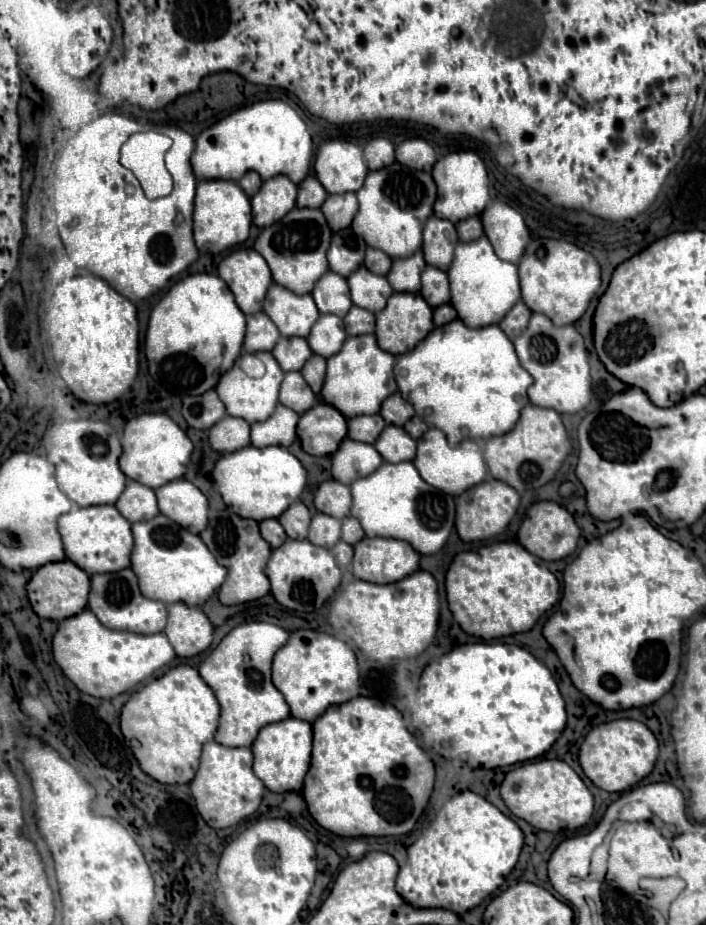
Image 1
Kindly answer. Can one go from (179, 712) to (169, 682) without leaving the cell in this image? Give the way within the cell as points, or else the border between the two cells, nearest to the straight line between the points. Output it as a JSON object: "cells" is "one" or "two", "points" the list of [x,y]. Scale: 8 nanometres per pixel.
{"cells":"one","points":[[179,705],[165,704],[167,693]]}

